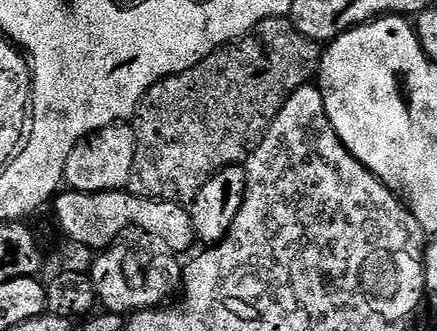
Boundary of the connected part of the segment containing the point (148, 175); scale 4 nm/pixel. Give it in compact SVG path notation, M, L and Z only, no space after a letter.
M289 17L269 18L246 37L221 46L212 52L212 56L200 60L196 68L188 68L188 72L176 76L163 76L143 96L138 113L132 119L136 160L132 164L130 193L161 202L193 202L212 176L219 174L225 166L245 163L256 152L288 96L317 79L323 53L323 47L300 33Z

